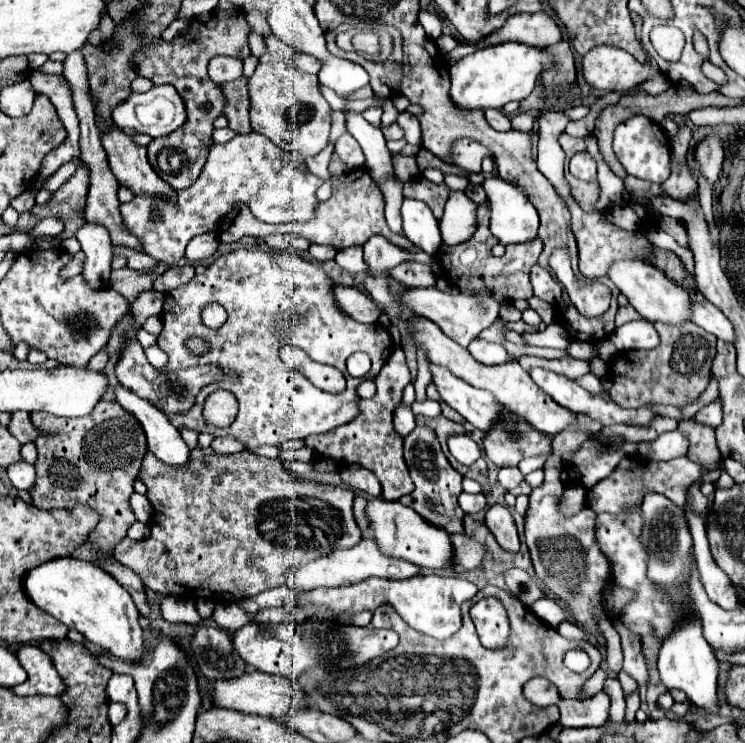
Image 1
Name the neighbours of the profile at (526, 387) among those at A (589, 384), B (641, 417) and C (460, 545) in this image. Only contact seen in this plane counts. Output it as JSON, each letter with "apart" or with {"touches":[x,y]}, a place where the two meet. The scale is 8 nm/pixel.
{"A":"apart","B":{"touches":[549,397]},"C":"apart"}

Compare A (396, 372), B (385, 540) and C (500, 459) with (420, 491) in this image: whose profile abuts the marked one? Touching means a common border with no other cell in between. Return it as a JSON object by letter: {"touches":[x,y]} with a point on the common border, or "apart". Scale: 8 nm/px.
{"A":{"touches":[408,470]},"B":{"touches":[424,518]},"C":"apart"}

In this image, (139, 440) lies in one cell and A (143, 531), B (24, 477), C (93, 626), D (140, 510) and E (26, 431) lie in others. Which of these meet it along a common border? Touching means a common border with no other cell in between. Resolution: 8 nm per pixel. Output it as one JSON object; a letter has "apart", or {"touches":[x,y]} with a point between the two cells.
{"A":{"touches":[129,527]},"B":{"touches":[35,477]},"C":{"touches":[86,560]},"D":{"touches":[131,507]},"E":{"touches":[36,427]}}

